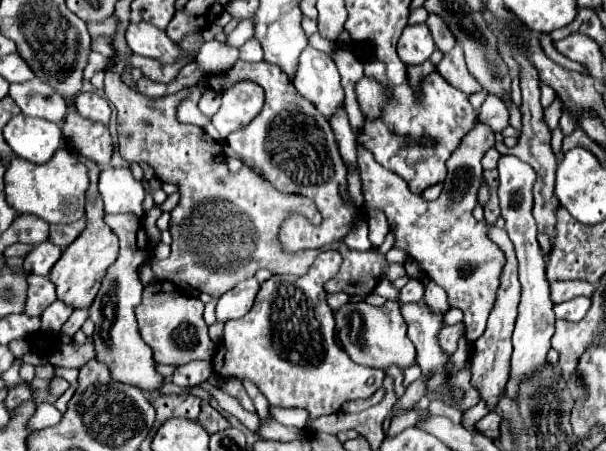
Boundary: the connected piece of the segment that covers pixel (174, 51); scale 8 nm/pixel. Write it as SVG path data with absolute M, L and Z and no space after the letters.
M142 21L140 25L130 25L126 29L126 41L136 55L152 57L162 63L174 63L184 57L184 53L174 45L166 31L156 29L146 21Z

